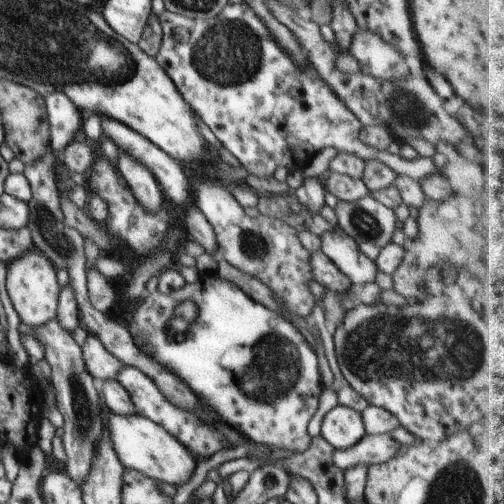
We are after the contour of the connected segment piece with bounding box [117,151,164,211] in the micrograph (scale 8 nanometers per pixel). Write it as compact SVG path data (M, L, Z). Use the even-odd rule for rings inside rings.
M120 151L117 156L117 169L123 174L134 196L147 211L155 211L163 202L163 192L144 163L133 159L130 154Z

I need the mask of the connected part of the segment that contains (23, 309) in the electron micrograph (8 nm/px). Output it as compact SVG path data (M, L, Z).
M30 250L7 264L6 290L21 322L31 328L44 326L47 322L57 318L61 289L56 279L55 266L42 252Z

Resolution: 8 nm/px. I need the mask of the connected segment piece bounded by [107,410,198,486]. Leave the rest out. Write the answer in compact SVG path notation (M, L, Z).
M109 410L109 435L125 468L143 472L155 481L168 482L177 486L186 484L197 466L198 460L177 438L164 427L142 415L120 416Z

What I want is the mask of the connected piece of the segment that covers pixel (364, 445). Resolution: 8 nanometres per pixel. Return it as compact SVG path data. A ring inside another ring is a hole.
M366 434L350 448L335 449L333 463L342 471L359 464L379 465L393 459L399 446L391 434Z

